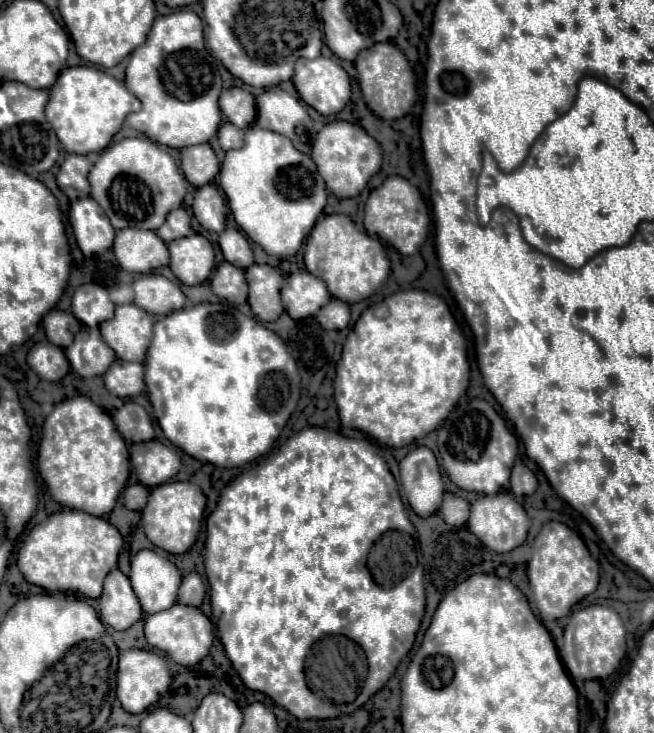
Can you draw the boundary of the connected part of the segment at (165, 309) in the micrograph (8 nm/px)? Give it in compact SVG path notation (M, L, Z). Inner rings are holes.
M141 275L133 281L133 291L133 303L151 315L167 315L185 305L185 295L181 289L163 275Z

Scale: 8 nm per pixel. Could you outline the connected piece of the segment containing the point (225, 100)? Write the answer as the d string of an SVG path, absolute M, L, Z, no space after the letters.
M241 87L223 89L219 97L219 107L223 115L241 129L249 127L255 121L255 97Z

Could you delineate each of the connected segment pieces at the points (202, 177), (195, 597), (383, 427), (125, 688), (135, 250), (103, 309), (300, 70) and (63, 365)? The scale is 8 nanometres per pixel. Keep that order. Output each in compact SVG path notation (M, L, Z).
M209 143L191 145L181 149L181 169L191 185L201 187L215 179L219 173L219 161Z
M189 573L183 577L183 583L179 587L179 595L177 595L177 601L183 603L183 605L193 605L193 607L199 607L203 603L203 597L205 597L205 587L203 587L203 581L199 577L199 573Z
M401 291L363 311L343 345L343 359L337 365L333 383L341 425L359 429L387 447L403 447L425 437L453 411L469 387L467 343L447 303L427 291Z
M129 649L119 655L119 669L117 669L117 699L127 713L143 713L153 707L159 697L169 689L171 675L167 669L167 661L151 651L145 649Z
M119 229L115 233L113 253L129 273L149 273L169 263L167 245L147 229Z
M89 283L73 291L71 311L81 323L95 329L101 321L107 321L109 317L113 317L115 305L101 285Z
M301 59L293 77L301 99L321 115L339 113L351 97L349 75L333 59Z
M51 343L33 347L27 355L27 363L45 381L59 381L71 369L63 349L57 345L51 345Z

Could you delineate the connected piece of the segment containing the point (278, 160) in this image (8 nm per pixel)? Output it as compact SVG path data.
M257 125L245 129L245 145L241 149L225 153L219 173L219 187L225 191L231 213L241 231L249 235L249 239L253 239L257 245L261 245L265 253L281 259L291 259L299 251L305 237L311 233L317 217L323 213L327 201L327 187L313 159L297 151L287 137L269 129L261 129Z

